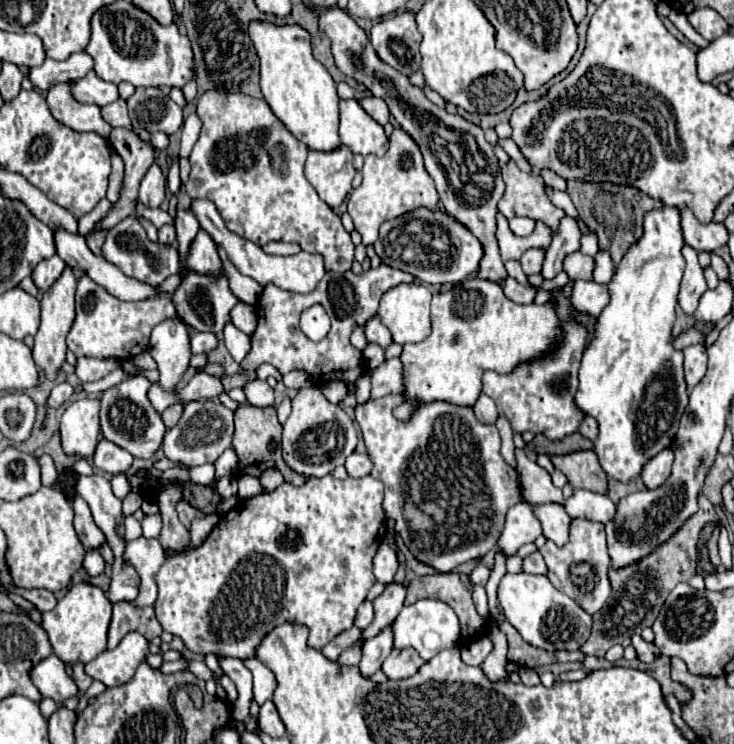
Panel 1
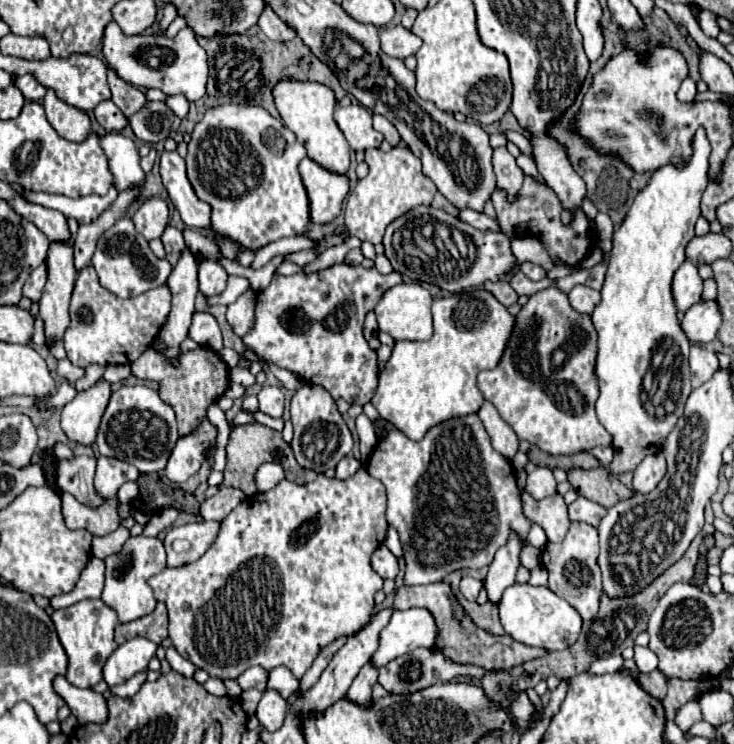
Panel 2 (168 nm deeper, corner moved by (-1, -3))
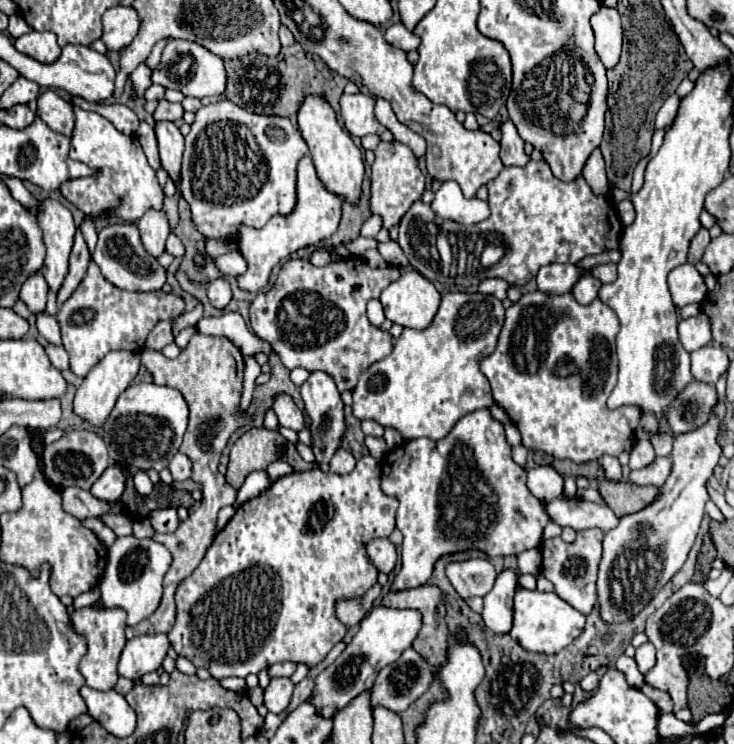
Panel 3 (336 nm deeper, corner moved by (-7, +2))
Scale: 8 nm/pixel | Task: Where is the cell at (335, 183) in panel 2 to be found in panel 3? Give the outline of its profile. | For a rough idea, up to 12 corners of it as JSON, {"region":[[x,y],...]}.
{"region":[[305,155],[297,203],[261,231],[239,229],[243,291],[259,293],[291,253],[329,239],[341,199]]}

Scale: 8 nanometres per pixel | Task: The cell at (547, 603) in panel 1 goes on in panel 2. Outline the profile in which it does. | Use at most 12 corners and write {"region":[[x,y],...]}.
{"region":[[513,584],[499,618],[527,646],[565,650],[581,616],[547,586]]}

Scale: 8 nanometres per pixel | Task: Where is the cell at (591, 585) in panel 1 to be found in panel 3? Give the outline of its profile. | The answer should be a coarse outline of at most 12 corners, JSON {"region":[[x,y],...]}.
{"region":[[601,529],[545,539],[539,575],[583,615],[597,603]]}

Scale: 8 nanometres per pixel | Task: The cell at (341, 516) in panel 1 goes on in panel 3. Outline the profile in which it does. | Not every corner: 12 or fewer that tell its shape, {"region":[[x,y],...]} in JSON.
{"region":[[381,461],[279,477],[179,585],[215,679],[315,667],[395,529]]}

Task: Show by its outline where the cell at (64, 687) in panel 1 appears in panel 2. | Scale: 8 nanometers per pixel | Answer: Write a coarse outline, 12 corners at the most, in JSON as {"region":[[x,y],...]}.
{"region":[[55,676],[53,690],[81,724],[105,722],[105,698]]}

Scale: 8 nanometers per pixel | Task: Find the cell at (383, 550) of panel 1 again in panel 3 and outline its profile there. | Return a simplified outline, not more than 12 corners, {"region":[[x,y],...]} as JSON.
{"region":[[389,539],[367,543],[367,557],[381,573],[391,573],[397,549]]}

